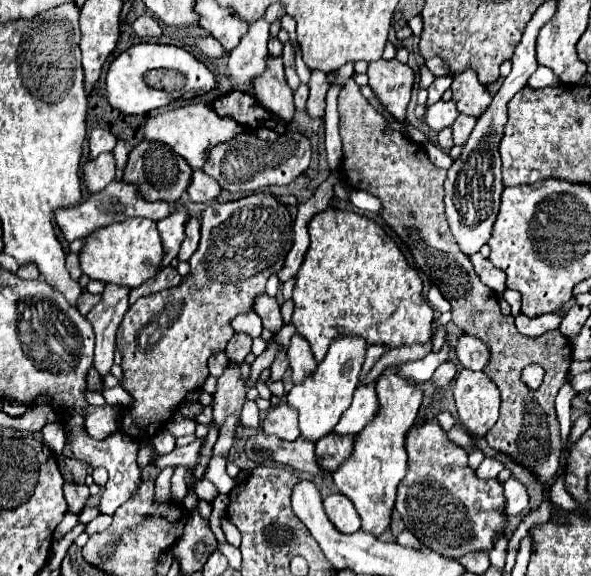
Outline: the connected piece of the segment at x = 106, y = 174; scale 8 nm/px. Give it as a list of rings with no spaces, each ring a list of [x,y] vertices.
[[[100,154],[94,160],[88,160],[84,164],[84,178],[90,192],[104,190],[110,182],[116,180],[116,160],[114,154]]]

